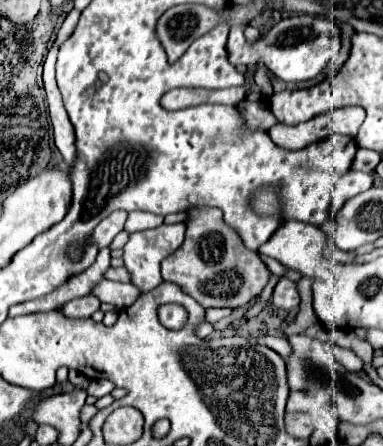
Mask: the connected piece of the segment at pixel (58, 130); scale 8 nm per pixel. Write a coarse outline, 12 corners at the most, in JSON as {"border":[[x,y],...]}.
{"border":[[58,46],[44,62],[44,90],[54,142],[64,162],[76,156],[74,128],[56,84]]}

